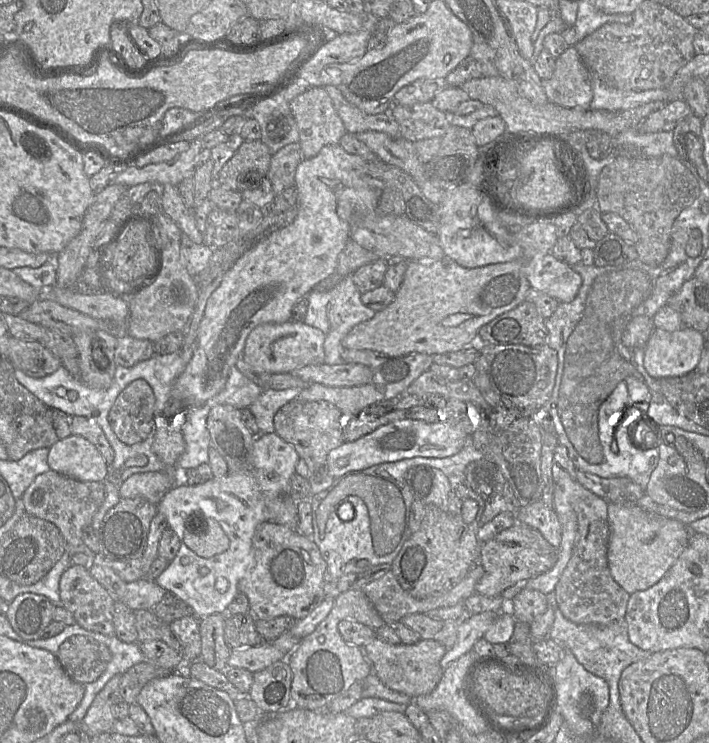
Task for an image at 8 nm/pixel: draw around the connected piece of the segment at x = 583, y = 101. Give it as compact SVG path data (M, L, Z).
M575 46L567 47L563 54L556 59L552 77L548 80L542 80L542 86L548 102L564 108L588 109L593 98L591 74Z

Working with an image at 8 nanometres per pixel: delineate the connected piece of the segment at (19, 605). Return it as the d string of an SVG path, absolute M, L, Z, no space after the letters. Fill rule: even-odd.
M21 593L8 603L6 617L13 630L22 638L35 640L53 621L55 605L36 593Z

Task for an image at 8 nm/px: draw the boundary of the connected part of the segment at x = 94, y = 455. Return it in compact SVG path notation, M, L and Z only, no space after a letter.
M73 435L59 439L48 453L50 469L79 481L103 482L108 465L98 449L86 438Z

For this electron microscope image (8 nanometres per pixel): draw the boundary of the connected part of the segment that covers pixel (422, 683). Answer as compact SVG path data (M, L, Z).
M376 636L361 648L372 665L372 673L375 673L385 686L408 695L412 701L433 692L443 676L441 660L447 648L436 640L420 639L412 645L392 645Z

